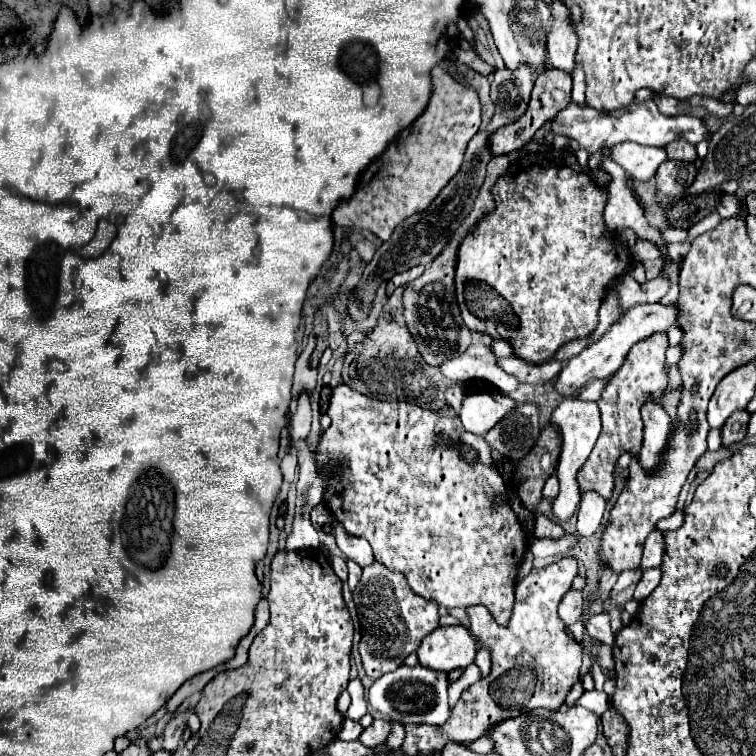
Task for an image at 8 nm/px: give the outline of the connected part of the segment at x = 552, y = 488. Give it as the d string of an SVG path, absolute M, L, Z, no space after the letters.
M552 476L552 478L548 478L546 484L544 484L542 498L546 498L546 500L554 500L556 496L558 496L558 478Z

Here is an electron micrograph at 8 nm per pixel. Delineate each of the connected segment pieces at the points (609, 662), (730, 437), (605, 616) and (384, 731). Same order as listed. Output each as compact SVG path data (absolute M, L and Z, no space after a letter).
M604 644L592 646L592 656L598 656L598 662L600 662L602 668L614 668L612 648L610 648L610 646L604 646Z
M746 410L742 412L734 412L726 424L722 426L724 428L724 434L722 434L722 442L724 444L732 444L732 442L738 442L738 440L744 440L746 434L748 434L748 420L750 420L750 414Z
M608 612L594 614L594 616L586 622L584 634L586 634L588 638L592 638L592 634L603 634L603 643L612 646L614 644L614 638L612 628L610 628L610 614L608 614Z
M374 720L362 734L360 734L360 742L370 746L370 748L376 748L378 744L384 744L386 742L386 736L390 732L390 724L386 720Z

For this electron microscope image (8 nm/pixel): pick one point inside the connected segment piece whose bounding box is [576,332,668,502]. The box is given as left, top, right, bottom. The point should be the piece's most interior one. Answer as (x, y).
(643, 377)

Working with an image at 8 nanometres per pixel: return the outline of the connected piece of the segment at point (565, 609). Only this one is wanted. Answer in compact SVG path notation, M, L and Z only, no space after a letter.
M570 590L560 606L558 606L558 614L560 614L560 620L566 624L566 626L572 626L574 622L580 620L580 614L582 614L582 606L584 606L584 596L580 590Z

